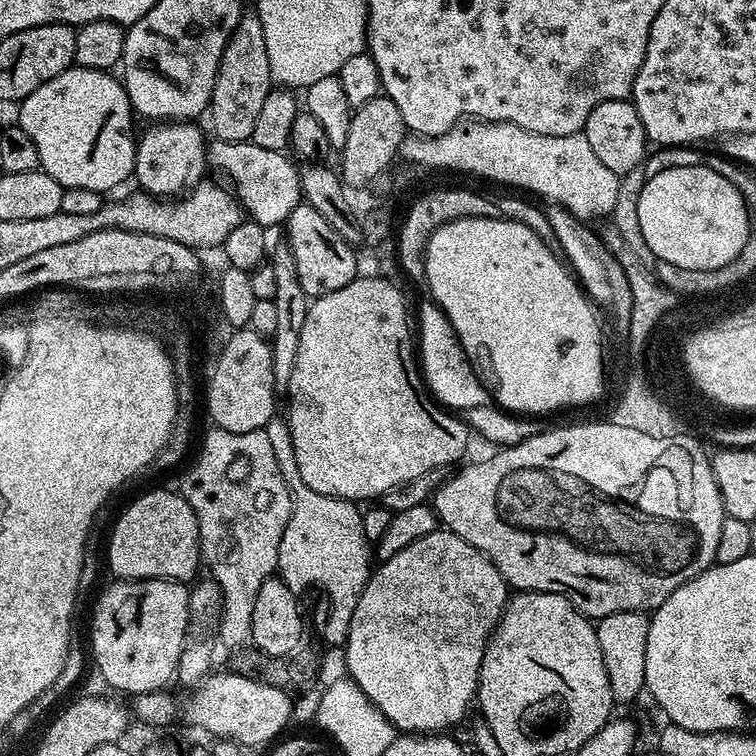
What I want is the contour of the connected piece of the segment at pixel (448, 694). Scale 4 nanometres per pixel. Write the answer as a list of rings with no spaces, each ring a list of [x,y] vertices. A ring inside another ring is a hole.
[[[437,530],[426,534],[426,538],[418,538],[418,542],[410,542],[410,546],[406,546],[406,550],[398,550],[398,554],[394,554],[394,558],[383,561],[379,565],[380,569],[373,571],[368,577],[366,586],[362,590],[362,594],[358,598],[358,606],[354,606],[354,614],[352,615],[352,621],[348,627],[348,638],[346,641],[346,647],[344,648],[345,658],[347,660],[347,675],[355,681],[355,683],[367,694],[369,699],[378,707],[380,711],[385,714],[385,717],[393,725],[396,730],[399,730],[404,734],[444,734],[452,728],[464,715],[468,712],[468,707],[473,707],[474,701],[478,696],[478,689],[480,687],[480,667],[482,666],[482,658],[484,657],[485,650],[488,649],[488,645],[492,639],[492,633],[496,630],[496,625],[500,623],[500,617],[504,615],[504,606],[508,603],[510,599],[510,588],[506,583],[504,575],[498,571],[497,568],[492,564],[492,561],[480,552],[477,548],[472,546],[470,542],[466,542],[461,536],[454,532],[449,532],[447,530]]]

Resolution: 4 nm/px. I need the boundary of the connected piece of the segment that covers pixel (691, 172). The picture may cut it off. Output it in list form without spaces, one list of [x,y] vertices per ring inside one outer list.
[[[674,166],[664,169],[646,180],[641,190],[637,204],[638,235],[644,239],[644,244],[653,252],[657,261],[664,261],[685,270],[718,270],[726,266],[746,246],[750,231],[748,231],[748,215],[750,209],[743,200],[742,194],[721,174],[707,167]]]

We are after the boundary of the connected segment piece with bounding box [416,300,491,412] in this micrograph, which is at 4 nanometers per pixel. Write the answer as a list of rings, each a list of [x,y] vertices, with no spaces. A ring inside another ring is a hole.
[[[426,300],[421,304],[420,312],[418,308],[416,314],[416,322],[422,375],[433,397],[443,407],[458,412],[488,404],[491,401],[491,393],[473,370],[472,364],[465,356],[465,351],[462,350],[456,331],[435,301]]]

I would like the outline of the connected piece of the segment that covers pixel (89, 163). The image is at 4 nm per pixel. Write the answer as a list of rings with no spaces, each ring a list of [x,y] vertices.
[[[73,66],[50,78],[50,82],[38,86],[34,94],[19,101],[18,126],[26,130],[30,138],[34,138],[34,144],[38,146],[40,168],[66,190],[81,188],[84,192],[108,192],[135,173],[137,137],[132,136],[134,109],[123,83],[112,75],[111,71]]]

